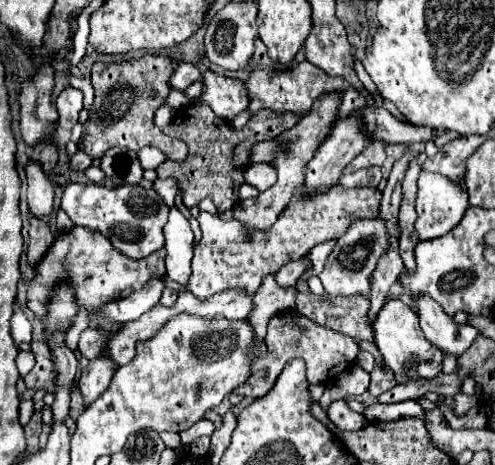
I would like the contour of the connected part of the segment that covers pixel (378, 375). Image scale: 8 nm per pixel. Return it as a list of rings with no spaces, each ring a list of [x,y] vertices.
[[[375,366],[375,370],[371,372],[371,386],[369,386],[369,392],[371,396],[381,396],[383,392],[391,390],[395,386],[395,378],[393,378],[393,372],[391,370],[381,370],[379,366]]]

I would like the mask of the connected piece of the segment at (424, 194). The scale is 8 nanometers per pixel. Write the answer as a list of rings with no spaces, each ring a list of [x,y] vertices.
[[[421,172],[417,202],[415,202],[417,216],[419,216],[415,228],[419,232],[419,240],[431,240],[451,232],[459,224],[459,220],[463,220],[467,206],[469,206],[469,196],[465,188],[461,188],[453,180],[447,180],[447,176],[439,176],[435,172],[433,174]]]

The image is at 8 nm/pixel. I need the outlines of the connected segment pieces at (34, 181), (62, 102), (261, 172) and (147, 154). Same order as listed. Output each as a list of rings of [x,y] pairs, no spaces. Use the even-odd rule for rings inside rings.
[[[29,162],[25,166],[27,172],[27,200],[29,200],[29,212],[35,218],[49,218],[53,212],[53,186],[47,178],[47,174],[43,172],[43,168],[39,166],[39,162]]]
[[[69,86],[57,96],[55,106],[57,106],[57,112],[59,112],[59,126],[65,128],[65,130],[71,130],[77,124],[79,112],[83,108],[83,92]]]
[[[253,164],[245,170],[245,182],[255,186],[259,192],[265,192],[275,180],[275,168],[271,168],[269,164]]]
[[[145,146],[137,152],[137,158],[141,162],[141,166],[147,166],[147,168],[157,168],[159,164],[163,164],[167,158],[161,150],[153,146]]]

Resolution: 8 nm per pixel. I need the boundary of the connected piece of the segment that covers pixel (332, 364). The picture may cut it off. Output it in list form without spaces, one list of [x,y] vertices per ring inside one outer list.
[[[283,312],[283,314],[275,316],[267,326],[265,344],[267,344],[267,356],[255,360],[253,372],[251,372],[247,384],[237,388],[235,394],[249,396],[255,400],[267,396],[267,392],[275,386],[275,380],[279,378],[285,364],[295,358],[301,358],[307,364],[307,380],[311,384],[327,384],[333,378],[337,378],[343,370],[353,366],[353,362],[359,354],[359,344],[355,344],[355,340],[351,340],[349,336],[343,336],[339,332],[319,328],[315,322],[307,320],[299,312]]]

